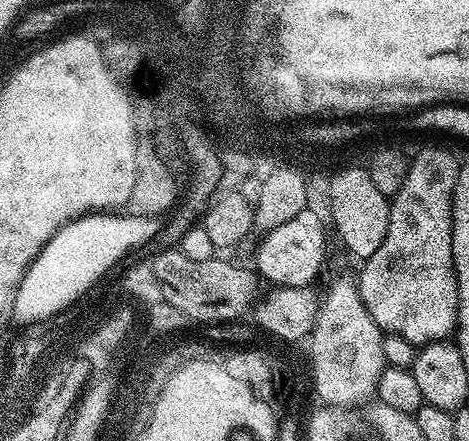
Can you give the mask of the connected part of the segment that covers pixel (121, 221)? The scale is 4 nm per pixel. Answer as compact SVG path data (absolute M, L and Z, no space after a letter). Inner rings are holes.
M98 212L80 216L76 221L62 226L62 234L48 246L38 264L28 274L16 302L16 314L20 320L34 320L48 316L50 312L64 306L74 298L76 292L82 292L90 280L94 280L100 270L110 262L119 265L116 256L120 256L133 243L146 238L157 238L162 222L159 218L121 216L113 213Z

